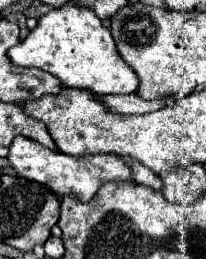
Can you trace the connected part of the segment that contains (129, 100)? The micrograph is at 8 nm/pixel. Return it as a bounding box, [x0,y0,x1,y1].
[96,93,166,115]

